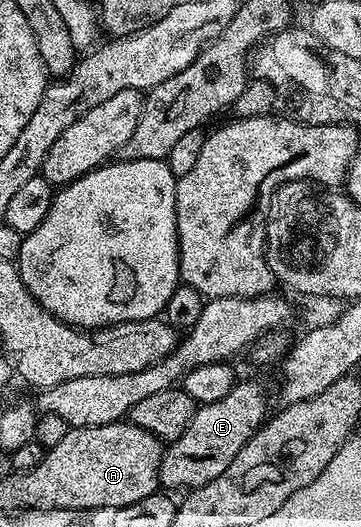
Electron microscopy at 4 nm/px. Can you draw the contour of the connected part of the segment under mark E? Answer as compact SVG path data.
M237 381L235 386L222 396L222 400L214 400L214 404L206 404L197 409L190 420L186 432L173 442L167 443L160 461L160 484L165 491L180 490L187 492L202 484L210 484L214 476L222 476L226 468L230 468L230 460L234 460L241 448L264 425L269 415L268 398L264 390L256 382Z

